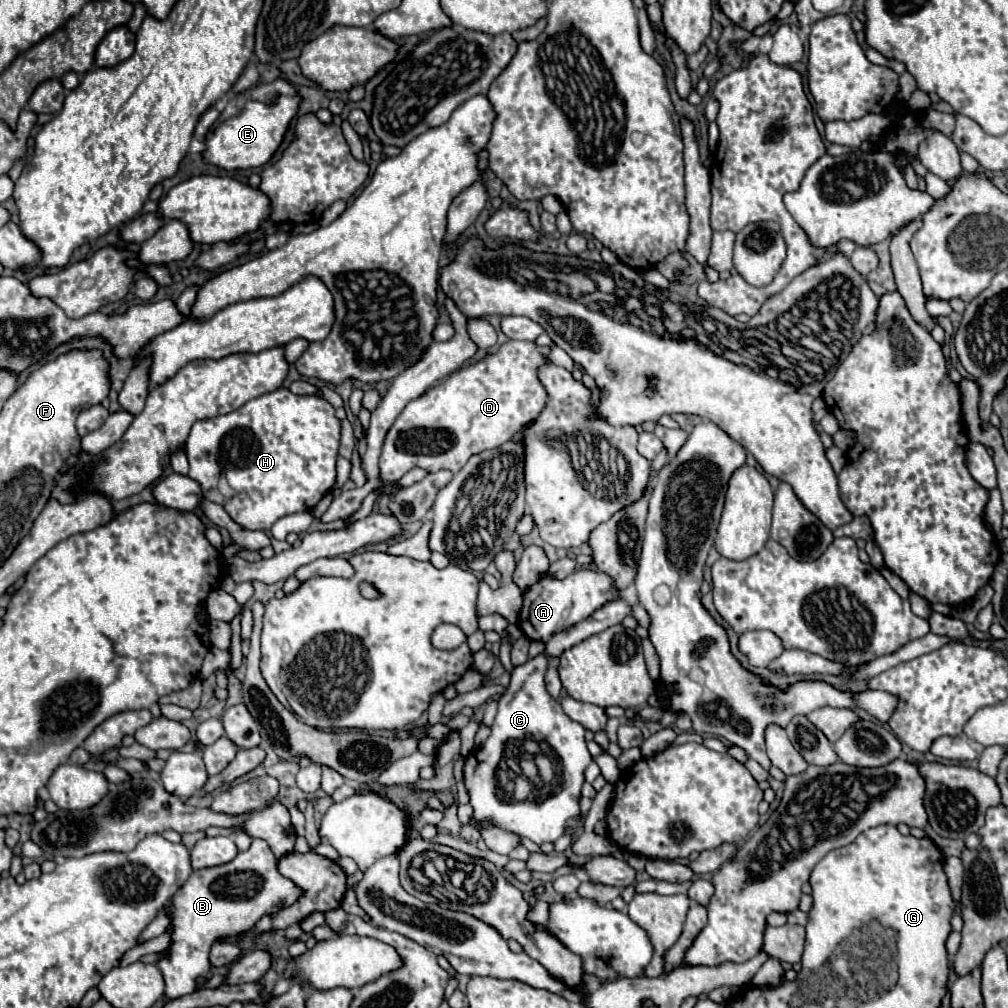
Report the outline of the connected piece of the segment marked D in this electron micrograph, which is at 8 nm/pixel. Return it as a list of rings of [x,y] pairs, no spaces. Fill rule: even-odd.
[[[507,341],[499,347],[497,353],[487,355],[477,365],[463,367],[461,371],[451,373],[435,387],[427,389],[421,397],[409,401],[385,437],[379,457],[381,481],[395,483],[413,467],[423,467],[429,473],[441,469],[457,473],[471,455],[483,453],[485,449],[497,449],[497,445],[519,437],[521,429],[529,425],[545,407],[545,389],[537,381],[537,367],[545,363],[547,353],[549,347],[537,347],[533,341]]]

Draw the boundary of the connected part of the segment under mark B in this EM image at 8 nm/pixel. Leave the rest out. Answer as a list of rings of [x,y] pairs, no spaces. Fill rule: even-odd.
[[[253,839],[247,851],[239,853],[225,865],[193,871],[185,885],[169,901],[173,943],[169,945],[167,955],[157,963],[165,977],[165,997],[183,997],[185,993],[195,991],[197,977],[207,975],[211,969],[209,951],[215,941],[219,941],[221,937],[227,939],[247,933],[249,929],[253,929],[253,925],[257,925],[261,917],[273,915],[279,909],[293,905],[299,897],[303,897],[303,889],[293,885],[293,881],[279,873],[277,859],[263,839]],[[241,873],[243,877],[259,877],[261,885],[247,887],[245,883],[249,881],[241,881]]]

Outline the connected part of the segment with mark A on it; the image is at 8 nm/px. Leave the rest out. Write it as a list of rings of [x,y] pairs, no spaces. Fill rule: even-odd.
[[[579,569],[565,579],[553,579],[545,575],[523,595],[523,609],[519,617],[521,631],[535,641],[549,641],[555,633],[573,627],[575,623],[589,617],[593,611],[601,609],[601,605],[619,599],[619,591],[615,581],[597,569]]]

